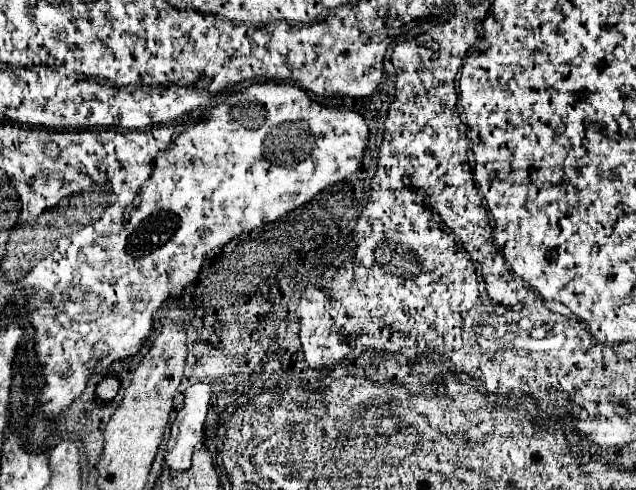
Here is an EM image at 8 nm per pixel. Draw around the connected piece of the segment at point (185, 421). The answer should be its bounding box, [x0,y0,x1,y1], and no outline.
[165,382,211,470]

